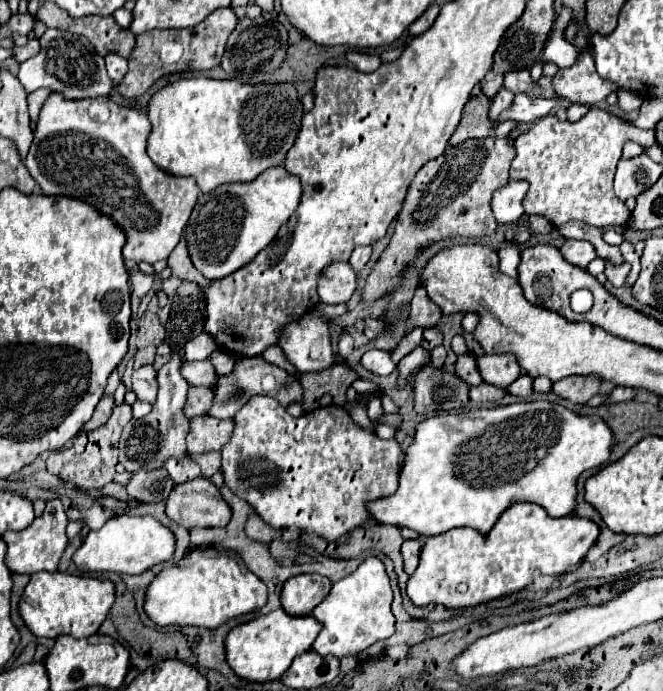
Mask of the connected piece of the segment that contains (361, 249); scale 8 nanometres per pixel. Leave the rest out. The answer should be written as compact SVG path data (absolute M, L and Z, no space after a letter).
M357 246L349 258L349 264L353 266L355 272L361 272L369 262L369 256L371 256L371 246Z

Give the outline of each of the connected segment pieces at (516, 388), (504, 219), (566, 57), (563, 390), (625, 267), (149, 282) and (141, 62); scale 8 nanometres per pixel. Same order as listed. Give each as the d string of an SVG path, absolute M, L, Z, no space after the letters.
M521 374L509 388L509 394L515 394L515 396L529 396L533 394L533 378L527 376L527 374Z
M509 180L509 184L495 192L495 198L491 202L493 214L501 224L513 224L523 216L523 196L527 192L527 182L523 180Z
M563 7L562 11L559 12L559 16L557 16L557 20L555 20L553 34L551 34L551 38L545 44L543 58L531 68L531 77L535 82L541 78L541 68L543 68L545 62L553 62L559 68L571 66L571 62L575 62L575 48L565 38L565 30L567 30L570 20L571 10Z
M571 376L571 378L563 378L563 380L555 382L553 392L557 396L569 398L571 402L585 404L591 396L595 396L599 392L599 384L601 384L601 380L595 376Z
M607 262L607 268L605 268L605 274L607 274L607 278L609 278L609 282L613 284L613 286L623 286L625 284L625 280L627 280L627 276L629 276L629 270L631 270L631 266L627 264L627 262L623 262L621 266L613 266L613 264L609 264Z
M137 272L135 276L131 276L131 286L133 286L133 294L143 298L151 290L151 286L153 286L153 276Z
M227 6L227 10L215 10L211 18L205 18L199 26L191 30L151 30L137 36L133 52L129 56L129 72L123 76L123 80L117 86L117 92L123 98L139 98L143 96L149 86L159 80L165 74L173 72L185 72L185 70L211 70L221 64L221 56L225 52L225 44L229 34L235 30L239 18L235 16L233 8Z

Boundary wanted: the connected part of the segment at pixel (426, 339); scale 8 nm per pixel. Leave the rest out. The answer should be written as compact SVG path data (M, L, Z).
M425 328L423 330L423 340L421 340L421 346L427 348L427 350L433 350L437 346L443 344L443 334L439 328Z

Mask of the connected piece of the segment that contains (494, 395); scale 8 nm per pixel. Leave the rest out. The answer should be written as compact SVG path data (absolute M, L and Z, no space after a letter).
M483 382L483 384L475 386L475 388L471 388L469 396L471 396L471 402L475 402L475 404L485 404L485 402L495 402L495 400L503 398L503 396L505 396L505 390Z

